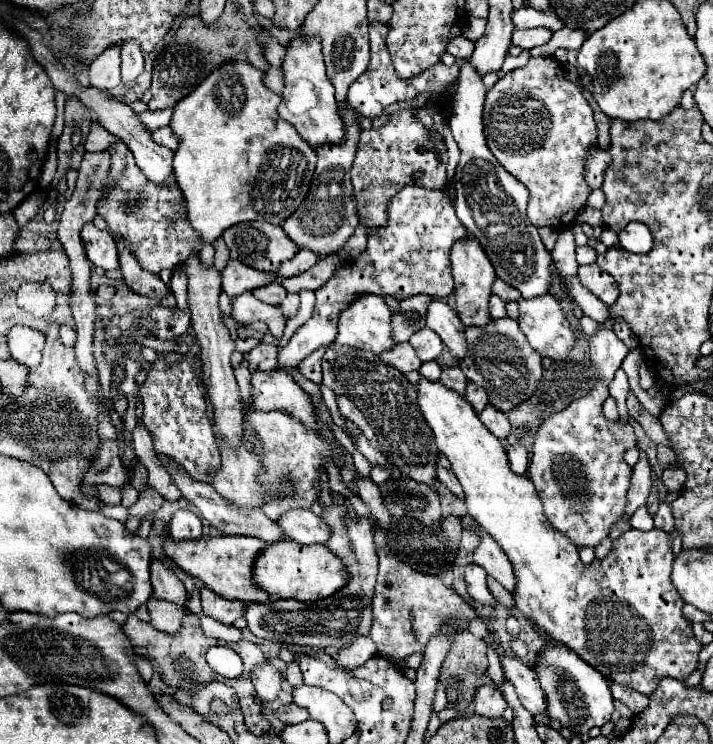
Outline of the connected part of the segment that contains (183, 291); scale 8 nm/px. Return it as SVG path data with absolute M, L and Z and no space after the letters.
M181 266L173 270L169 285L176 297L177 307L190 314L187 300L187 276Z

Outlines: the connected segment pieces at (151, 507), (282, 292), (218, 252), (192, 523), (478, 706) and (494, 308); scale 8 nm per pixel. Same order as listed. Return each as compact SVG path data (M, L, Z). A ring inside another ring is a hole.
M151 486L145 488L145 492L139 494L139 500L129 508L129 516L137 516L137 518L145 518L147 514L153 514L161 508L161 496L159 492L155 492Z
M269 284L269 286L261 286L253 290L253 296L257 296L259 300L267 304L281 304L283 298L287 296L287 290L281 284Z
M219 238L219 240L215 240L217 242L217 246L215 246L215 268L219 270L219 272L223 272L223 268L227 266L227 262L229 262L229 250L227 250L227 246L223 244L223 238Z
M179 510L171 518L169 534L177 542L179 540L199 540L201 538L201 520L189 510Z
M481 686L477 690L475 700L473 700L473 712L475 714L495 718L495 716L501 716L505 708L507 708L507 702L495 686Z
M491 296L491 306L489 306L489 310L491 310L491 318L493 320L499 320L499 318L505 318L507 316L507 312L505 312L505 302L499 298L499 296Z

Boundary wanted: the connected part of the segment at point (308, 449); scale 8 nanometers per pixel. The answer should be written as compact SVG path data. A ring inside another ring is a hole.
M271 410L271 412L247 412L243 418L243 434L247 440L259 440L263 446L263 458L261 458L261 466L265 468L259 474L259 482L265 488L267 496L271 498L269 502L265 502L261 506L261 510L273 520L277 522L287 510L293 508L311 508L317 500L319 500L319 484L321 484L321 470L325 470L325 458L331 458L331 462L339 468L341 480L347 484L349 492L357 494L357 486L355 482L355 466L353 466L353 458L351 454L337 442L335 432L317 416L317 424L319 430L313 430L309 426L305 426L301 420L297 420L295 416L281 412L281 410ZM341 446L341 454L345 458L339 458L337 452L333 452L333 448ZM281 482L289 482L293 486L293 494L285 496L281 490Z

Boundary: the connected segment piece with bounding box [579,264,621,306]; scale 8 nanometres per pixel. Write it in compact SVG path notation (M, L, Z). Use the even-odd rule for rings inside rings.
M597 264L579 266L579 280L585 288L589 288L607 306L611 306L621 294L613 276L605 274Z

